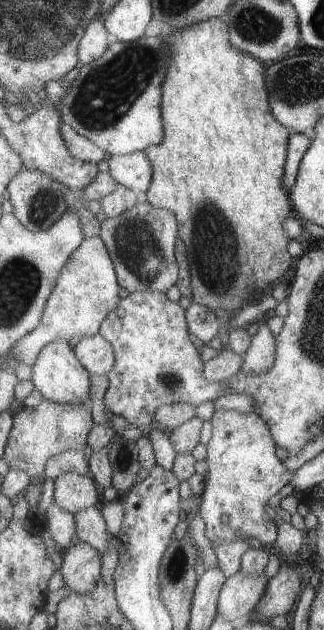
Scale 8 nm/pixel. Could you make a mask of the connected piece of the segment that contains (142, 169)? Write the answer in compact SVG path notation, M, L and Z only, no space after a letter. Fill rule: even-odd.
M146 151L113 155L109 164L111 173L120 184L147 193L151 189L155 179L155 166Z

